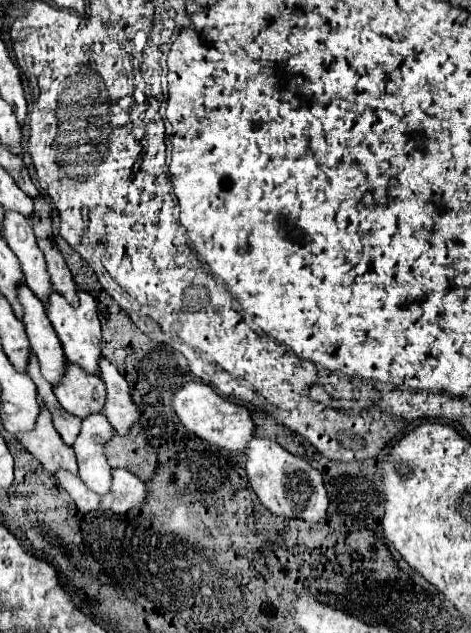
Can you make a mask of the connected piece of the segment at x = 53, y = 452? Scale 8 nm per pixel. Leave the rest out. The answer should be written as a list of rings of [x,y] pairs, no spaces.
[[[41,405],[35,429],[29,433],[21,433],[21,437],[17,439],[51,475],[55,475],[59,469],[77,473],[75,453],[61,441],[59,433],[51,423],[51,413],[45,411],[45,405]]]

